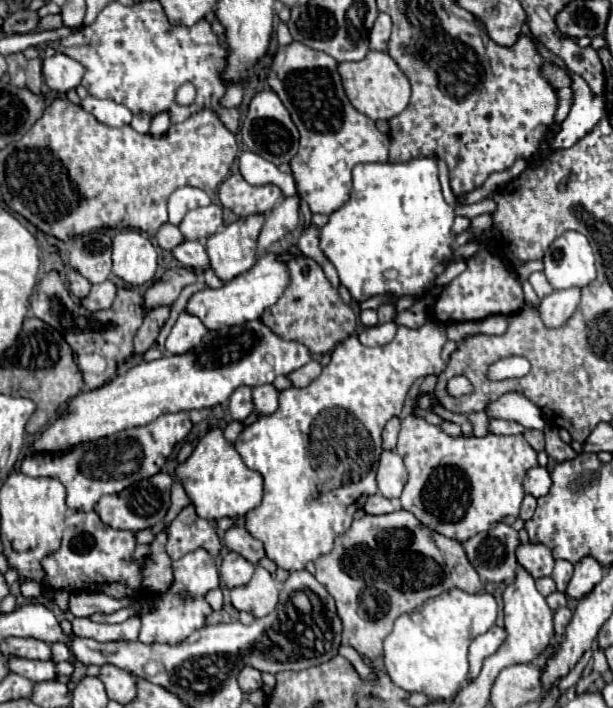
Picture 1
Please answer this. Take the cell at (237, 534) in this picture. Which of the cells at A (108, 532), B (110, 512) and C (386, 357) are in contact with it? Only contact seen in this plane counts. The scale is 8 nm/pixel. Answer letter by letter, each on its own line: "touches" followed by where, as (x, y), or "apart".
A: apart
B: apart
C: touches (254, 537)

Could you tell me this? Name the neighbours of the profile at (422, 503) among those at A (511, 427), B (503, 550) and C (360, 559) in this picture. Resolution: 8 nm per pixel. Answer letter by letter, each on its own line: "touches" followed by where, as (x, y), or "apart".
A: touches (505, 434)
B: touches (488, 530)
C: touches (429, 528)

